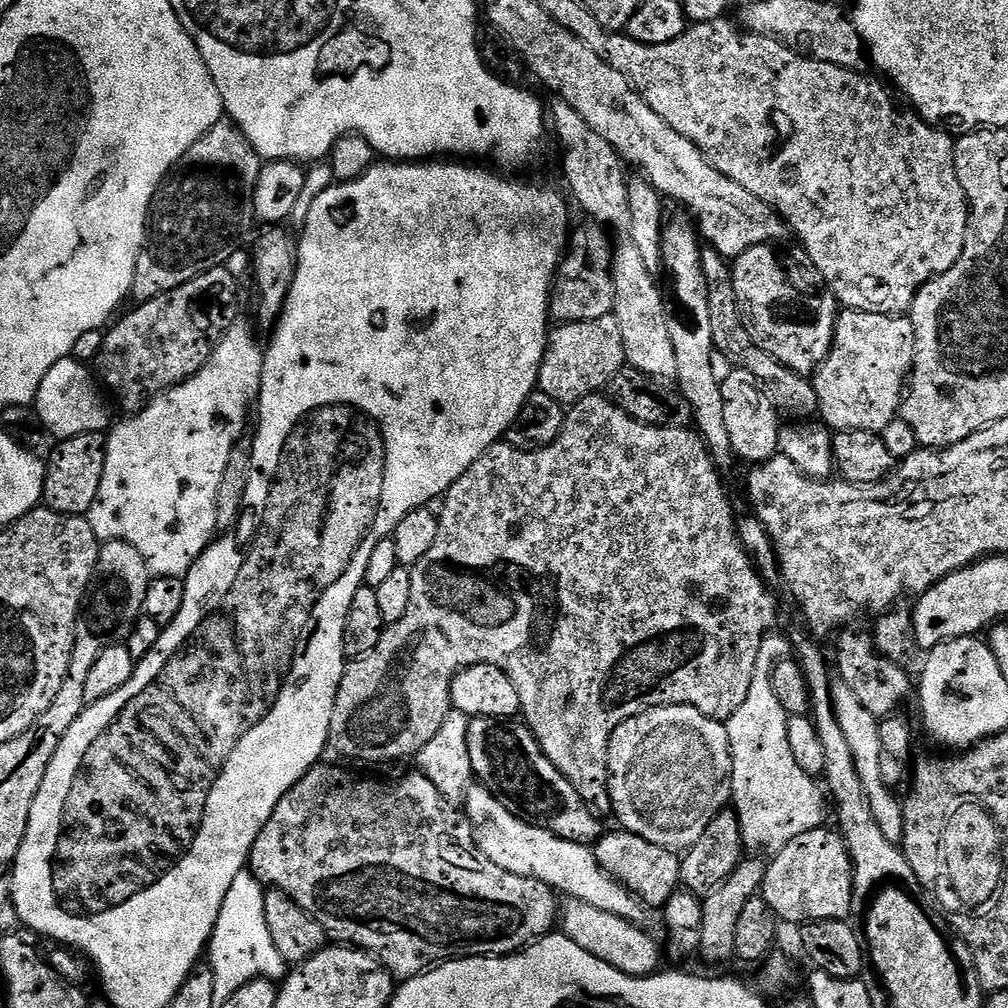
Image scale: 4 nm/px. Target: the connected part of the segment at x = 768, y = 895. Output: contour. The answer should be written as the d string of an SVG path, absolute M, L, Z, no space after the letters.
M828 826L798 834L767 861L762 899L777 921L785 920L793 926L814 920L845 919L852 910L852 860L843 837Z

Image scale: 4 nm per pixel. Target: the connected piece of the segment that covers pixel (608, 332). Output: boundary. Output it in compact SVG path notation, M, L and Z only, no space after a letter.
M610 314L590 322L560 324L549 331L540 362L538 388L558 403L571 406L584 396L607 389L612 379L621 375L625 364L622 334Z

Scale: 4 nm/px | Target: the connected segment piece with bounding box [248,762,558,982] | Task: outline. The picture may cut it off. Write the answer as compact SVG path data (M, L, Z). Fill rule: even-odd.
M317 762L312 769L295 784L290 791L278 802L278 806L270 814L270 818L262 826L262 830L258 834L258 838L254 842L252 847L252 853L248 855L248 864L250 865L250 871L254 875L260 884L267 886L269 889L277 892L283 892L285 896L293 900L296 905L309 916L314 922L318 922L318 926L322 926L325 937L329 941L335 942L340 946L351 946L358 948L362 952L368 953L373 956L375 960L379 960L380 965L387 970L388 973L393 976L397 981L403 982L405 980L412 980L418 975L421 975L428 971L429 968L445 963L449 960L458 960L461 957L469 956L508 956L514 952L521 951L528 947L529 944L549 935L553 931L552 923L557 923L558 912L556 916L556 899L558 899L557 893L553 889L548 888L546 885L538 882L537 880L531 880L530 878L522 878L518 874L510 874L506 870L502 870L498 866L494 866L480 854L480 849L476 847L476 838L472 834L472 825L468 823L467 819L459 811L455 812L455 807L449 806L445 799L439 795L434 785L421 774L414 774L414 776L404 776L397 784L387 784L384 780L359 780L356 776L351 776L344 768L335 768L332 764L324 764L325 762Z

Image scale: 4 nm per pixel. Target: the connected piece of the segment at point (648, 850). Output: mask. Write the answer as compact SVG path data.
M615 831L609 836L601 835L595 841L594 851L597 863L616 883L623 884L624 889L639 900L641 905L648 907L649 904L656 910L663 909L664 903L681 887L681 857L673 849L654 846L632 832Z

